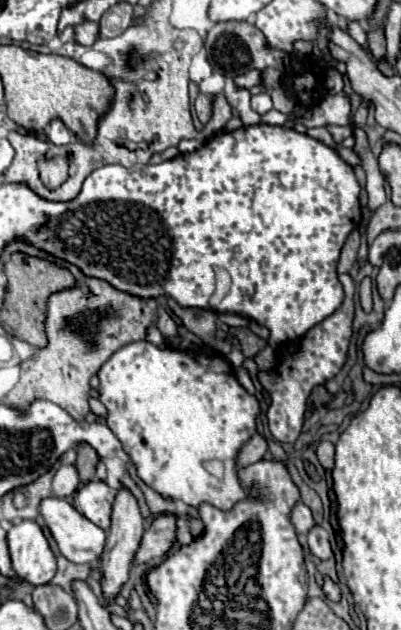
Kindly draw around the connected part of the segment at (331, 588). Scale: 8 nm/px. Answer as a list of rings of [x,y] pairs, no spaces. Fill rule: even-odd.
[[[328,576],[324,578],[324,586],[322,586],[322,590],[324,590],[324,594],[326,594],[326,598],[330,600],[330,602],[340,602],[340,588],[338,588],[338,584],[334,584]]]

